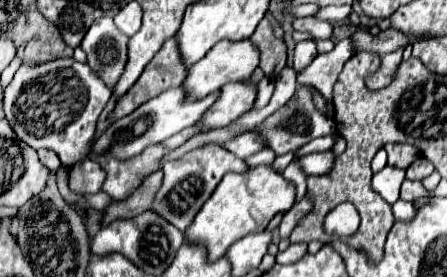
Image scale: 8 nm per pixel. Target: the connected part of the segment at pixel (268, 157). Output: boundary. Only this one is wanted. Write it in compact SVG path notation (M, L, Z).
M261 150L261 154L253 154L253 158L249 158L245 162L249 162L249 166L259 166L259 164L271 166L275 158L277 158L277 154L273 150Z

